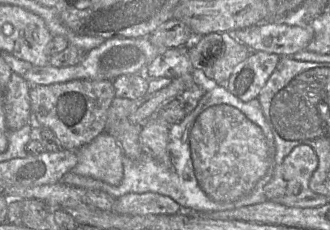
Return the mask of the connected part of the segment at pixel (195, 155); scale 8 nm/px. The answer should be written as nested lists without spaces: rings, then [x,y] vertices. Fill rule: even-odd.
[[[224,85],[205,91],[196,108],[184,119],[169,127],[169,151],[172,166],[165,166],[143,152],[138,160],[123,155],[124,176],[119,185],[110,185],[103,181],[66,173],[62,182],[84,189],[100,190],[117,199],[127,193],[154,192],[175,200],[185,212],[209,212],[237,209],[267,200],[264,187],[274,175],[275,138],[263,113],[259,98],[242,101]]]

